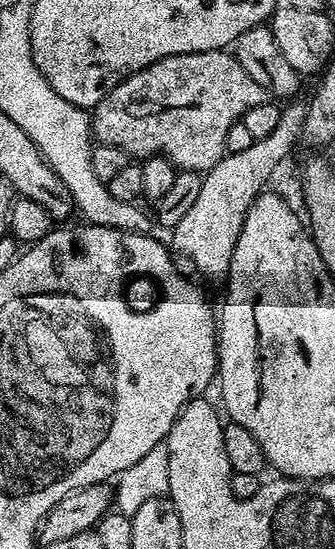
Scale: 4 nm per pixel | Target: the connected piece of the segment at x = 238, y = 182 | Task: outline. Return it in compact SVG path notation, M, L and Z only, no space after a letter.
M288 101L280 109L277 126L269 136L254 139L243 152L224 153L221 161L203 174L201 192L193 208L189 208L189 212L185 212L185 216L181 216L179 223L170 231L170 245L176 251L179 249L205 277L226 279L231 270L233 248L237 244L237 236L241 234L247 209L264 193L266 186L263 185L290 156L291 149L300 145L305 128L307 102L299 101Z

